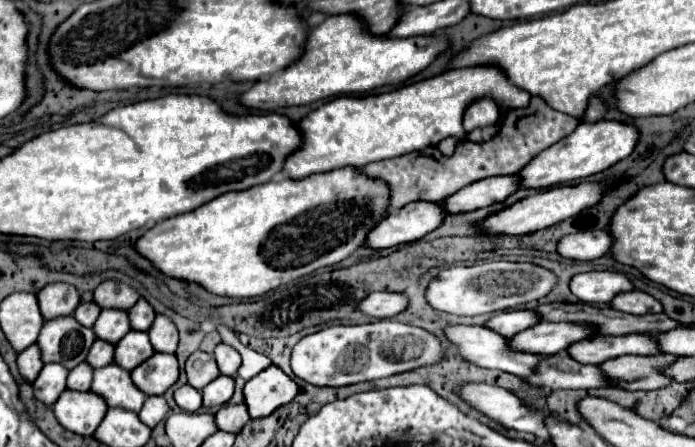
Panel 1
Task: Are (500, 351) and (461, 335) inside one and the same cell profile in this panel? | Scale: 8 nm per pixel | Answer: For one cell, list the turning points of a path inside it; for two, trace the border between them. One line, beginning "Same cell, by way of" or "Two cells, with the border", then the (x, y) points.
Same cell, by way of (478, 348)

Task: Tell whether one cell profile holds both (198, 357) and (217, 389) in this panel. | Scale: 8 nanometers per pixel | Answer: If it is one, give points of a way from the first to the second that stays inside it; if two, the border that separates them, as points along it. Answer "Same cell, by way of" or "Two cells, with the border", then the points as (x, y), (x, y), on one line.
Two cells, with the border (201, 391), (208, 384), (210, 384), (212, 380), (215, 380), (216, 378), (218, 378), (218, 376), (221, 375)

